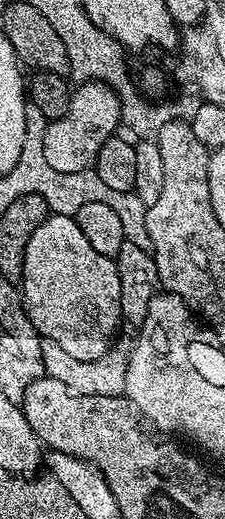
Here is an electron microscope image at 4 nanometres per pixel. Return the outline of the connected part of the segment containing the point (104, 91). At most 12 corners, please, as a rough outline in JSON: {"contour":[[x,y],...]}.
{"contour":[[104,82],[73,87],[49,119],[44,156],[62,173],[93,167],[122,100]]}

